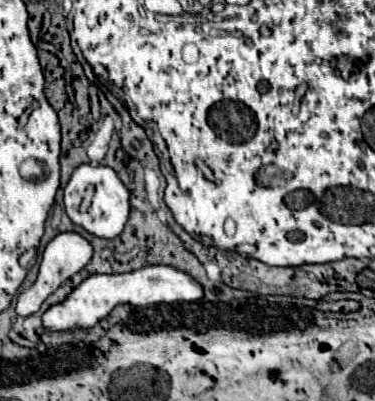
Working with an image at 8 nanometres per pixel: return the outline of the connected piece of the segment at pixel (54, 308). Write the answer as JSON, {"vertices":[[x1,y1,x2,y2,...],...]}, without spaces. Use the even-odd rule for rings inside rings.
{"vertices":[[148,265,130,273,94,273,86,277,78,287,70,291,70,295,56,303,50,305,42,313,42,325,50,333,60,333,60,331,70,331,70,329,90,329,102,319,106,319,114,307,118,305,134,305,134,307,144,307,144,305,156,305,156,303,176,303,176,301,198,301,202,299,202,287,186,273,166,267,166,265]]}

